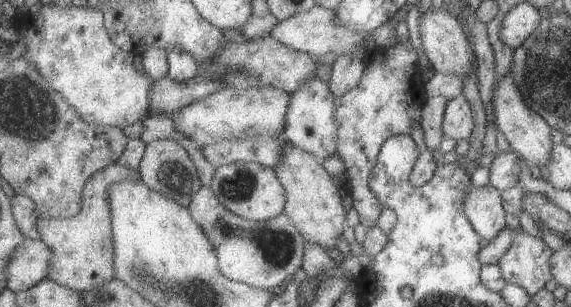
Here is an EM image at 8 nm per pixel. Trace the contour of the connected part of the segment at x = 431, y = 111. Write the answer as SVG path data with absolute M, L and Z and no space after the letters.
M443 95L426 98L421 114L420 125L423 128L426 146L431 151L439 150L444 133L442 123L448 99Z

